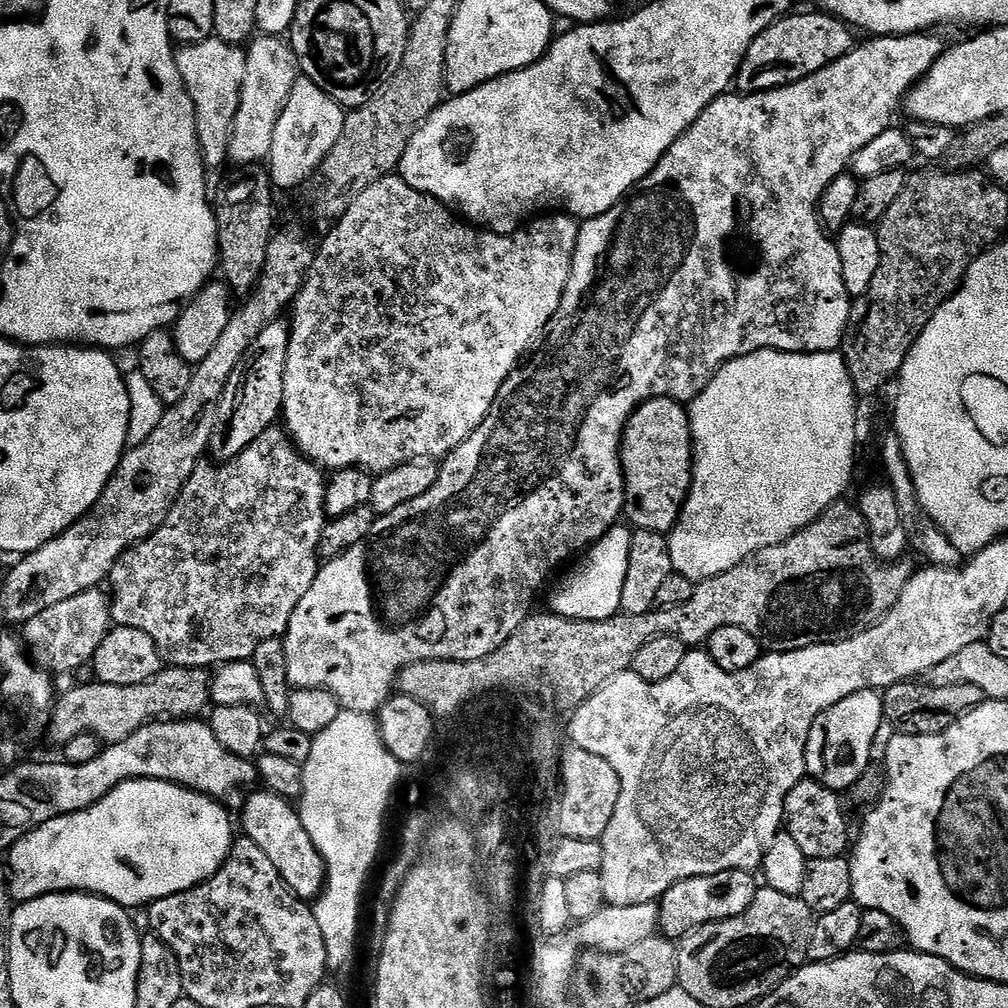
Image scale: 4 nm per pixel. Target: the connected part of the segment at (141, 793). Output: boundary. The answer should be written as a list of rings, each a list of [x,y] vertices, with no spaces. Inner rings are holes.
[[[165,780],[123,781],[117,788],[110,790],[110,794],[106,794],[106,798],[102,798],[102,802],[89,803],[74,814],[59,816],[42,826],[38,826],[12,847],[10,855],[7,857],[7,859],[9,858],[9,866],[7,865],[7,867],[10,869],[10,895],[13,901],[23,902],[25,900],[37,900],[55,892],[86,892],[94,896],[103,896],[106,900],[112,900],[121,908],[135,910],[135,908],[140,907],[140,909],[143,909],[155,900],[161,900],[167,896],[196,888],[202,881],[209,880],[222,867],[228,857],[228,851],[232,848],[234,839],[232,824],[234,828],[234,820],[233,817],[232,820],[228,817],[227,810],[220,804],[223,803],[219,799],[204,796],[200,792],[191,792],[189,788],[184,788],[180,784],[168,784]]]

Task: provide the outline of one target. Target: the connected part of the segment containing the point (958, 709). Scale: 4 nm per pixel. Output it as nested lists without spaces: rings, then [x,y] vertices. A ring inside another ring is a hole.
[[[927,682],[891,684],[883,689],[884,718],[886,723],[902,736],[933,736],[942,734],[956,720],[984,703],[985,696],[978,686],[934,686]],[[921,683],[921,684],[920,684]]]

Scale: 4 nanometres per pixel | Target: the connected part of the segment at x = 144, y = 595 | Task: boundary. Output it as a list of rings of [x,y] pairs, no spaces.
[[[280,426],[270,427],[262,434],[258,434],[258,438],[254,438],[254,442],[250,442],[250,446],[246,446],[246,450],[242,450],[242,454],[238,454],[232,460],[220,463],[202,462],[194,470],[194,474],[190,474],[186,486],[182,486],[182,494],[178,494],[166,522],[162,522],[162,526],[158,526],[158,530],[150,534],[150,538],[138,542],[130,550],[126,550],[122,558],[118,558],[110,577],[113,621],[119,627],[142,630],[142,634],[150,634],[150,638],[154,638],[158,646],[161,657],[169,665],[178,668],[212,670],[235,660],[251,660],[254,650],[258,650],[262,642],[283,637],[284,631],[290,626],[290,618],[294,615],[294,610],[298,610],[298,602],[302,602],[306,590],[314,586],[314,578],[320,573],[322,563],[318,553],[322,530],[326,523],[325,502],[325,473],[319,464],[312,463],[301,453],[300,449],[292,443],[291,436]]]

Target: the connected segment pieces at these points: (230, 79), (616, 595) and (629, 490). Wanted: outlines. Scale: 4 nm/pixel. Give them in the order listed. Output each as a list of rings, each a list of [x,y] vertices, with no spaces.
[[[209,38],[197,44],[186,44],[175,49],[178,74],[194,102],[198,146],[205,169],[220,168],[229,163],[228,147],[234,118],[240,109],[242,82],[246,78],[247,51],[239,44],[227,44]]]
[[[617,526],[609,529],[603,538],[587,549],[579,557],[580,565],[553,594],[551,611],[567,620],[611,620],[617,615],[622,602],[622,582],[626,582],[626,566],[630,564],[632,534],[631,527]]]
[[[665,396],[637,406],[620,440],[620,465],[624,471],[623,519],[633,529],[671,533],[692,488],[692,423],[688,408]]]

